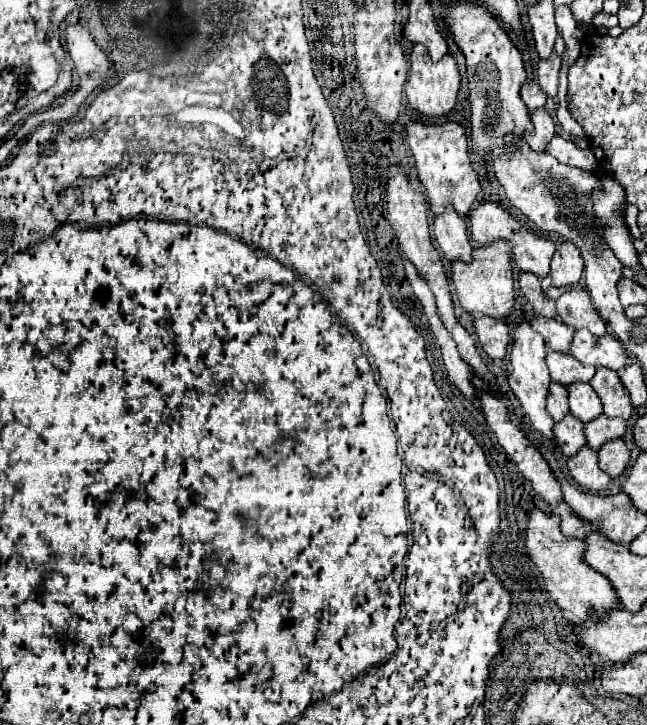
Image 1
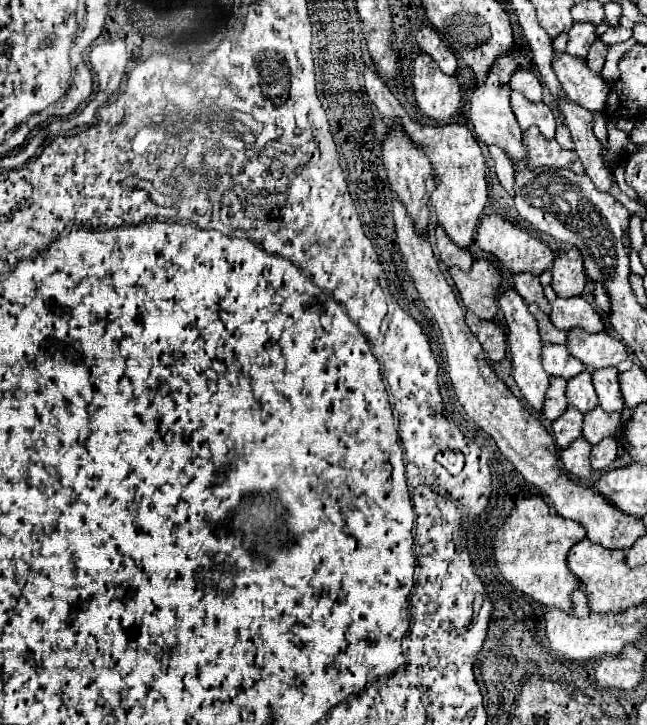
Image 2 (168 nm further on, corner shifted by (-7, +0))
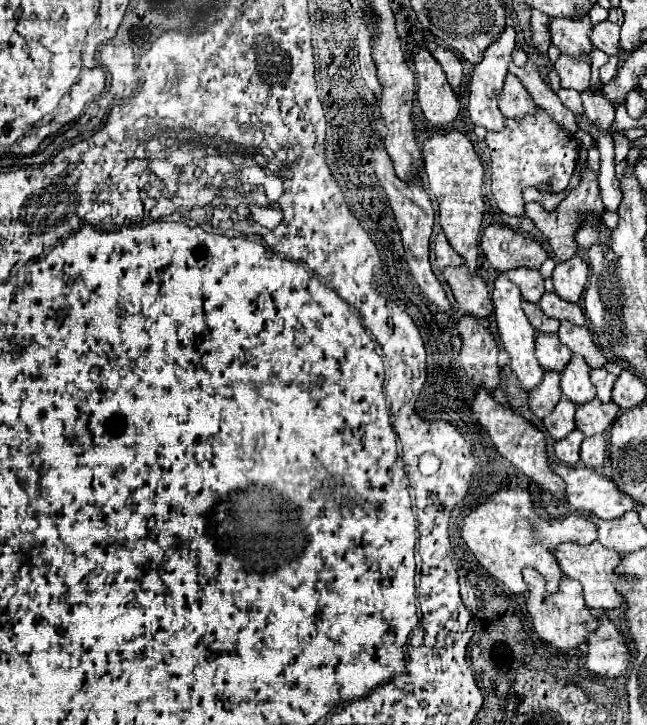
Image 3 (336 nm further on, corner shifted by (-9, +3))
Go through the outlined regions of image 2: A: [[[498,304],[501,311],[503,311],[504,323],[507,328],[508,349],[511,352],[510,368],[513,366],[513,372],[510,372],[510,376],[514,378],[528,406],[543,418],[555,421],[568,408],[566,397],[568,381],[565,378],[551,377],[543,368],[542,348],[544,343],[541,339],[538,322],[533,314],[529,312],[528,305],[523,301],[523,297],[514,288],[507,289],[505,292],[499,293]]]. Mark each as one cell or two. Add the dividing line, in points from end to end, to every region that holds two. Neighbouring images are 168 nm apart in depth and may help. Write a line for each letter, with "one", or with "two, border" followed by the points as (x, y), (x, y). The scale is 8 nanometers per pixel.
A: two, border (552, 377), (544, 394), (541, 414)

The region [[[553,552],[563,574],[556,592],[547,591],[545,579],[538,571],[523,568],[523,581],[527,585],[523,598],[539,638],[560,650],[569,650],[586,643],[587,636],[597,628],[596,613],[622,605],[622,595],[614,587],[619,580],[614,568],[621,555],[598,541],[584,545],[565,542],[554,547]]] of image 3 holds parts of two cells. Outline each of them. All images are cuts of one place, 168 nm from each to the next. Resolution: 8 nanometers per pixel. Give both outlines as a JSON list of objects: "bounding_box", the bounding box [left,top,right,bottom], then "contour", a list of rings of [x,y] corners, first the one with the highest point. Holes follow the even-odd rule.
[{"bounding_box":[553,541,622,613],"contour":[[[598,541],[584,545],[565,542],[554,547],[553,552],[562,574],[582,585],[584,601],[594,613],[613,610],[622,605],[622,595],[614,587],[615,582],[619,580],[614,568],[620,562],[620,553],[603,546]]]},{"bounding_box":[522,568,597,650],"contour":[[[523,568],[522,575],[527,585],[527,592],[524,593],[523,598],[533,629],[539,634],[539,638],[560,650],[574,649],[586,643],[587,636],[597,628],[597,617],[584,601],[582,585],[563,575],[556,592],[549,592],[544,577],[535,569]]]}]

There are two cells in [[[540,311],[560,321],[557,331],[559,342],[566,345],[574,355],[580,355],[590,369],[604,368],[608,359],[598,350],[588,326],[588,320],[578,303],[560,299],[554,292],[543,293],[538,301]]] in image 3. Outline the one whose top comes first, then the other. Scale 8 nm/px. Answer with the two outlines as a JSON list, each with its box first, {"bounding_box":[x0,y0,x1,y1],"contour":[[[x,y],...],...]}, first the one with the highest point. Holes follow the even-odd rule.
[{"bounding_box":[538,292,588,326],"contour":[[[554,292],[543,293],[538,301],[538,307],[540,311],[552,319],[560,322],[562,320],[571,321],[571,323],[579,326],[588,326],[588,320],[578,303],[570,303],[560,299]]]},{"bounding_box":[556,320,608,369],"contour":[[[562,320],[556,333],[559,342],[566,345],[574,355],[580,355],[590,369],[604,368],[608,359],[598,350],[589,326],[579,326],[571,321]]]}]

